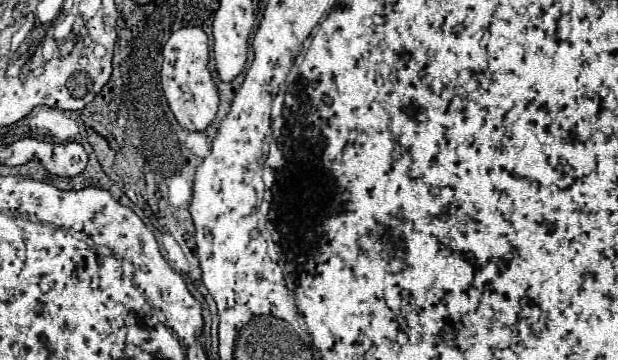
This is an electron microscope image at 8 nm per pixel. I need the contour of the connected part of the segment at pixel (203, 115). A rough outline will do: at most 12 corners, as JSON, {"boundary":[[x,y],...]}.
{"boundary":[[175,31],[163,47],[161,87],[187,131],[219,107],[207,35]]}

